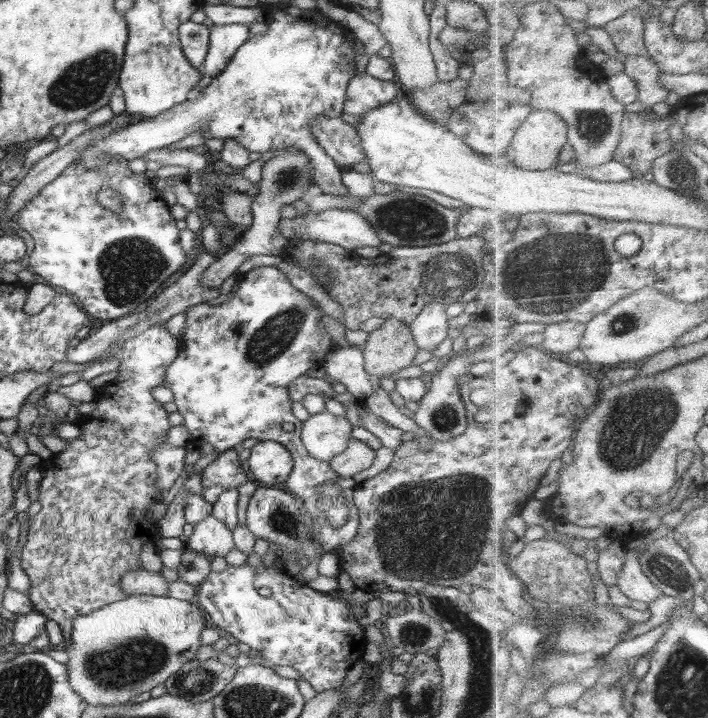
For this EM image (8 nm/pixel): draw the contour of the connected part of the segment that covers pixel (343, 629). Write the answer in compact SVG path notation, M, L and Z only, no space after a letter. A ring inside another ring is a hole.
M247 561L242 566L228 564L225 570L212 571L204 582L198 585L196 604L215 628L238 643L244 642L252 650L258 650L260 658L265 658L269 664L292 666L298 670L302 680L308 682L312 692L326 692L340 688L346 683L346 672L364 656L367 644L364 628L355 619L348 601L314 590L304 585L303 581L285 573L285 570L281 572L273 567L266 568L264 564L254 568ZM264 586L270 590L269 596L260 594L260 588Z

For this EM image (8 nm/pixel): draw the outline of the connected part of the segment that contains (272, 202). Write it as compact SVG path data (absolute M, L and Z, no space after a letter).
M283 150L281 154L266 161L261 169L261 180L259 182L259 193L251 204L252 224L243 233L242 239L234 246L227 248L223 254L214 259L214 263L208 266L200 276L200 285L210 289L217 289L230 276L237 276L240 265L254 254L280 255L289 239L284 238L277 230L280 210L285 204L292 204L295 200L302 198L306 190L315 184L313 181L313 167L310 158L299 151Z

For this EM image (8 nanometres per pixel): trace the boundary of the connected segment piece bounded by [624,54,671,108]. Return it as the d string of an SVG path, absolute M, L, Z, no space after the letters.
M632 54L626 60L626 74L634 77L640 85L640 99L644 105L656 106L660 102L665 102L671 92L661 84L662 69L657 59L649 55Z

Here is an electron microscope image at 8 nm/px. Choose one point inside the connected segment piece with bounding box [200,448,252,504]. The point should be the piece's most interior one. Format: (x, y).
(223, 473)

